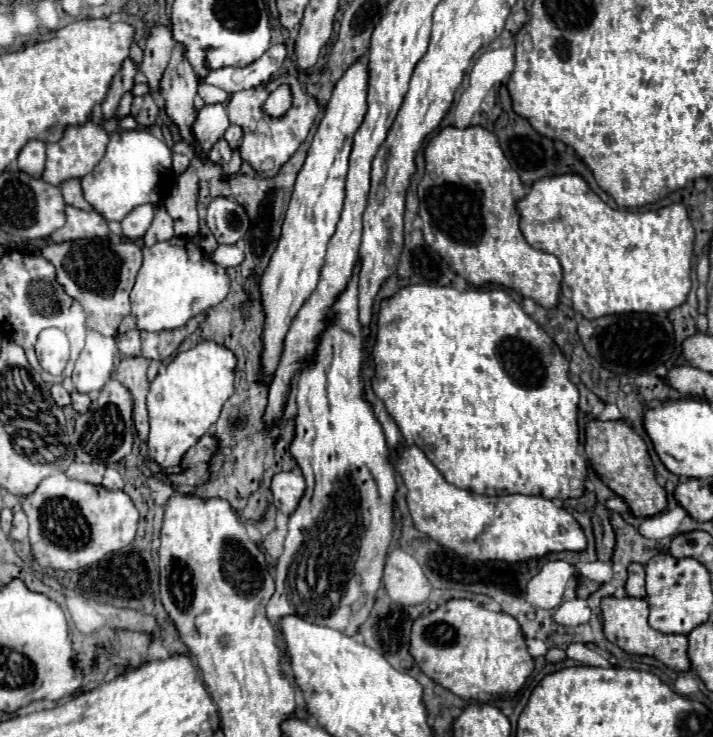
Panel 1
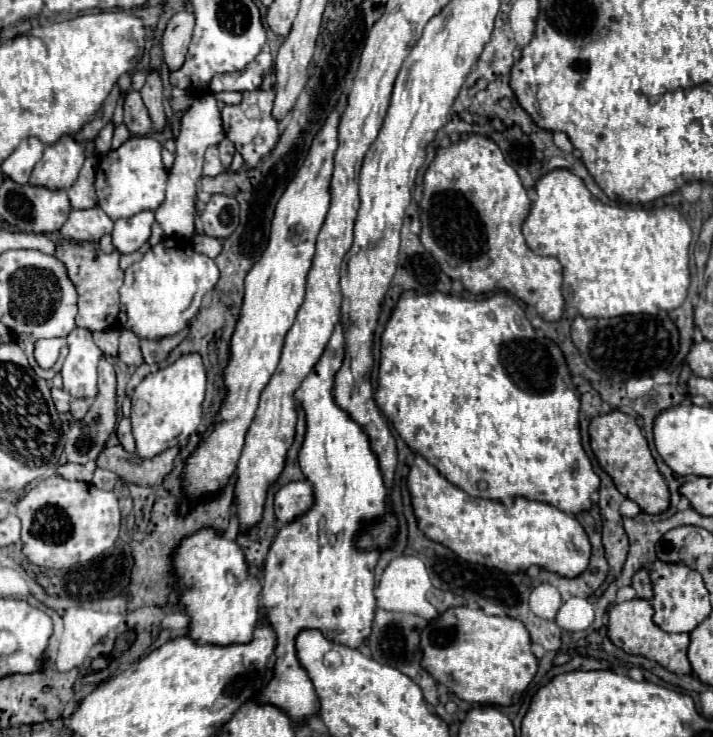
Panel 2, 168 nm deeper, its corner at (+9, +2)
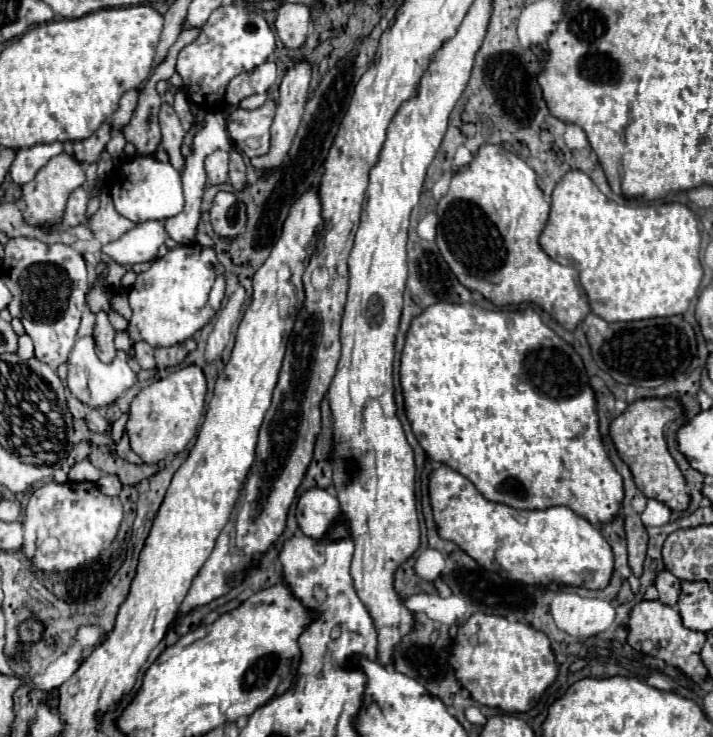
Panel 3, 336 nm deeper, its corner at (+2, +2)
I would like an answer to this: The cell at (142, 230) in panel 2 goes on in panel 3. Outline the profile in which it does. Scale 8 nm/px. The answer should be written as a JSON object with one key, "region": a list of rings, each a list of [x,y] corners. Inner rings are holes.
{"region":[[[142,221],[136,223],[134,229],[126,231],[118,241],[112,241],[102,247],[106,255],[110,255],[120,265],[146,263],[156,257],[158,247],[164,245],[166,229],[164,221]]]}

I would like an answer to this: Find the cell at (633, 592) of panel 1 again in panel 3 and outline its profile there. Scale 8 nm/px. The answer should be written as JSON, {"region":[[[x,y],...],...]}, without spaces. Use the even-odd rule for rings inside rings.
{"region":[[[662,571],[662,573],[658,573],[658,577],[654,581],[654,587],[658,589],[660,601],[664,605],[676,607],[676,599],[680,595],[680,581],[678,581],[678,577],[674,577],[670,571]]]}

